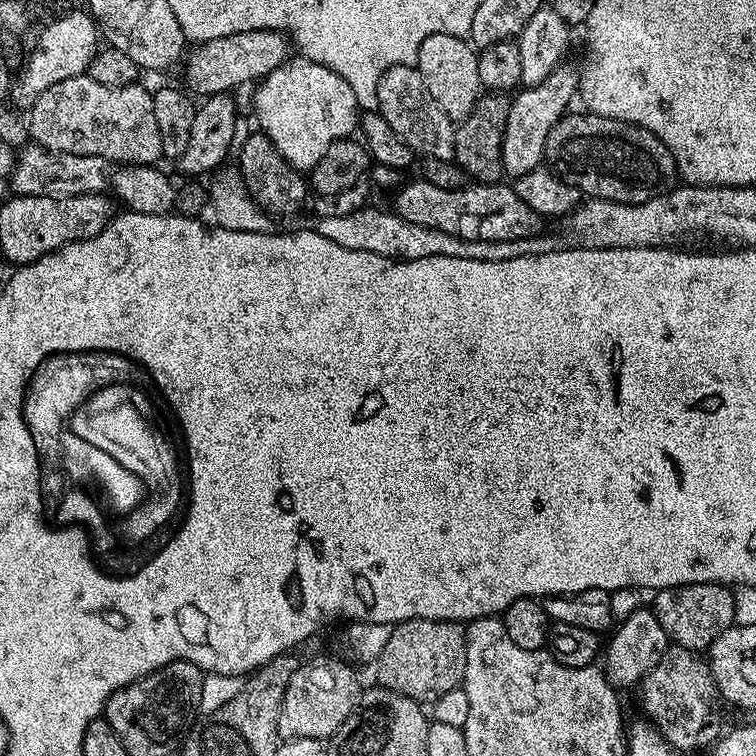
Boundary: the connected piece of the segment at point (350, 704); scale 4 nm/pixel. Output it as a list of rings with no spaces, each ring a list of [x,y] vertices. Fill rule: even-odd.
[[[335,659],[328,660],[325,664],[301,663],[294,678],[290,678],[290,686],[286,686],[284,691],[276,727],[277,733],[284,740],[310,738],[327,741],[356,709],[362,688],[361,685],[356,685],[353,665],[343,659]]]

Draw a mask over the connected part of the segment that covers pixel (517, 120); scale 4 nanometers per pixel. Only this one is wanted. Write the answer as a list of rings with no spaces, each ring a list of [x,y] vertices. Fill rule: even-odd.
[[[561,64],[553,70],[550,78],[546,78],[546,82],[540,82],[533,88],[521,87],[511,97],[510,118],[506,118],[506,134],[502,142],[505,177],[515,178],[522,174],[530,174],[530,170],[545,163],[546,138],[550,138],[550,130],[554,130],[556,123],[566,115],[567,108],[564,107],[572,99],[575,101],[578,96],[581,69],[571,68],[570,64]]]

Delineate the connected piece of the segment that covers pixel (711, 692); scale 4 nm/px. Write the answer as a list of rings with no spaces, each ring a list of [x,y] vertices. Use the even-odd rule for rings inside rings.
[[[687,648],[675,649],[677,660],[669,659],[663,666],[652,671],[639,685],[642,700],[643,715],[649,723],[662,733],[663,738],[673,749],[694,750],[711,747],[722,732],[720,716],[714,710],[714,702],[718,700],[715,683],[708,682],[705,688],[695,688],[692,685],[693,653]]]

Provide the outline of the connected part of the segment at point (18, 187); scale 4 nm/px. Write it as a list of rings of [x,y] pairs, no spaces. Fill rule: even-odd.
[[[27,146],[19,149],[14,160],[10,188],[18,196],[70,198],[78,194],[104,192],[110,184],[110,168],[97,156],[79,156],[65,152],[47,152],[45,148]]]

